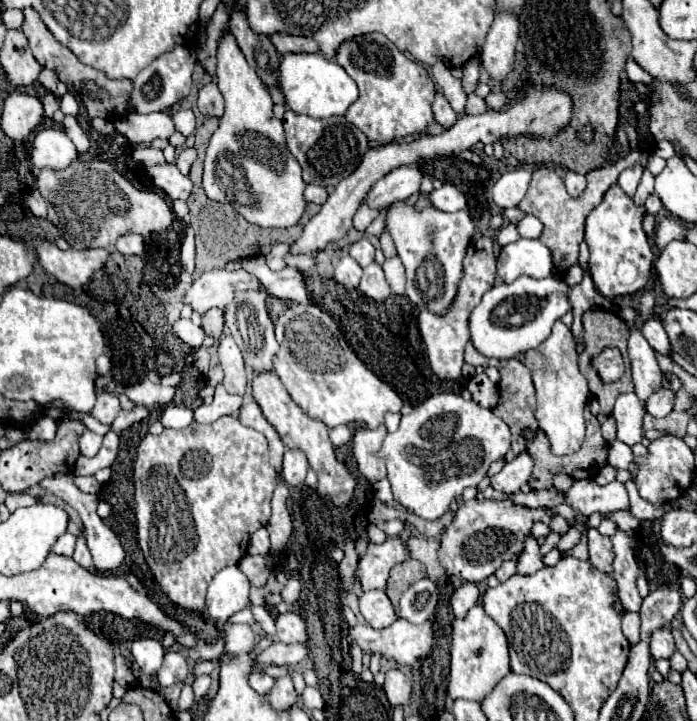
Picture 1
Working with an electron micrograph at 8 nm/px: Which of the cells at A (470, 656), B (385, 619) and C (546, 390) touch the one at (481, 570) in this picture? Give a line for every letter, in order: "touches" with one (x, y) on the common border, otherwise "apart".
A: apart
B: apart
C: apart

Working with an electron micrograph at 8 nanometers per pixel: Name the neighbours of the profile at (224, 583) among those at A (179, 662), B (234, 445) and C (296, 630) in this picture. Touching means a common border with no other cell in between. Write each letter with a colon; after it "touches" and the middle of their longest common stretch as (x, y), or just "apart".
A: apart
B: touches (211, 580)
C: apart

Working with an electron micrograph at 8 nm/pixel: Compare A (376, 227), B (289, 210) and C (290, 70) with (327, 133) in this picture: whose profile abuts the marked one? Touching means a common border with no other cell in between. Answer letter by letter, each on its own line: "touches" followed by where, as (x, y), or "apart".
A: apart
B: touches (291, 153)
C: touches (314, 117)

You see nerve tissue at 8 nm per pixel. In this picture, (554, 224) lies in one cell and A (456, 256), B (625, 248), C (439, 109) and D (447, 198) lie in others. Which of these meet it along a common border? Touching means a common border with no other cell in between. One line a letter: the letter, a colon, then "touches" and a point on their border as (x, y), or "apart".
A: apart
B: touches (593, 208)
C: apart
D: apart

